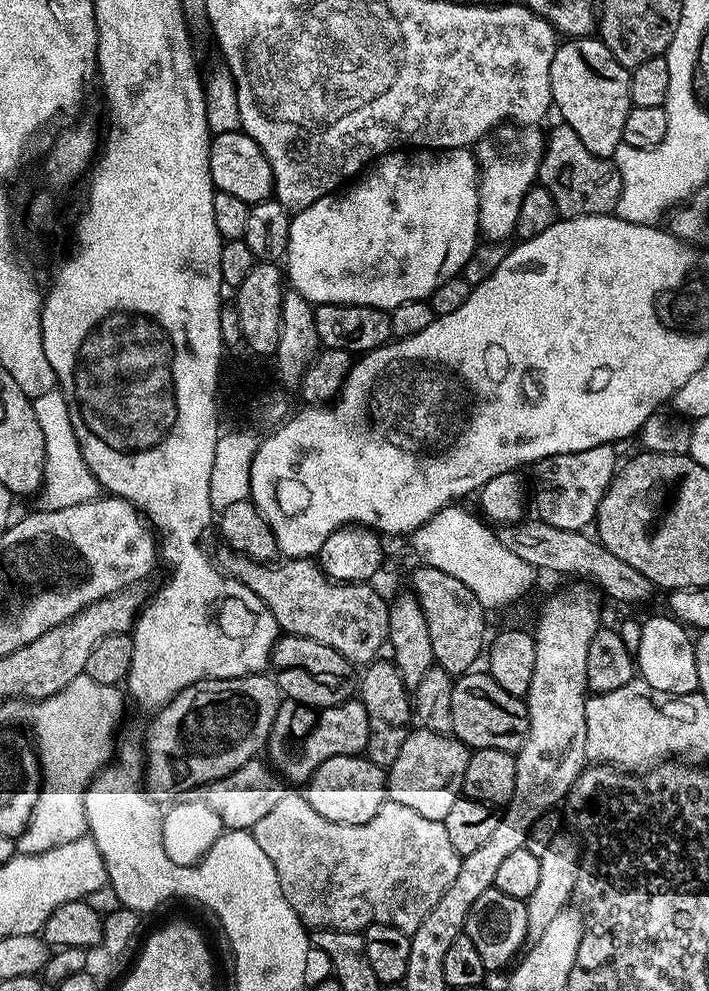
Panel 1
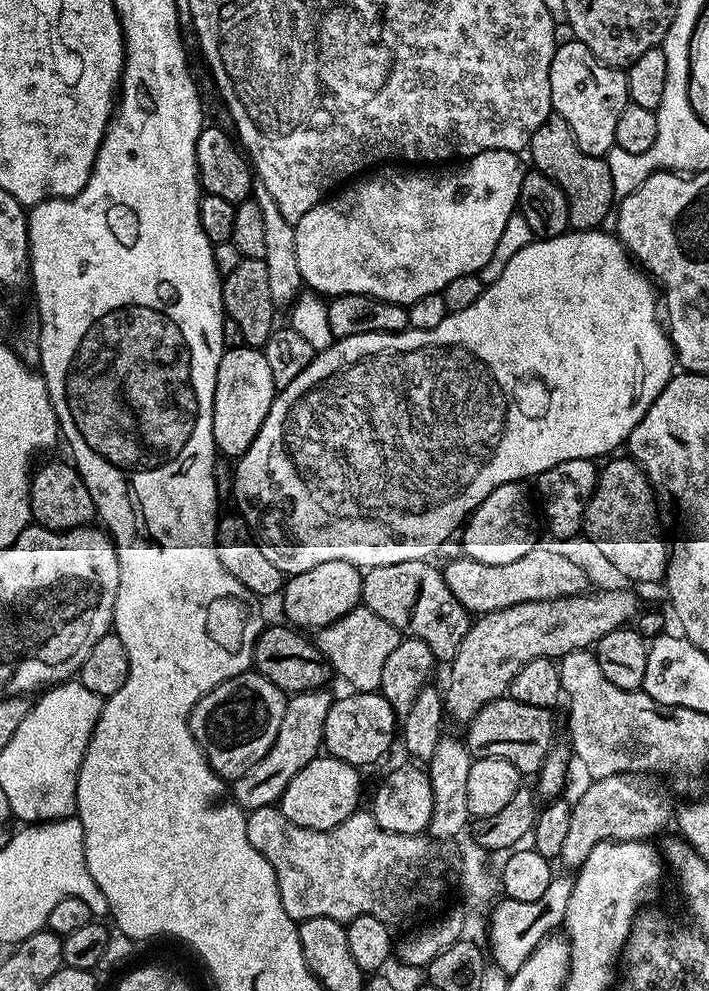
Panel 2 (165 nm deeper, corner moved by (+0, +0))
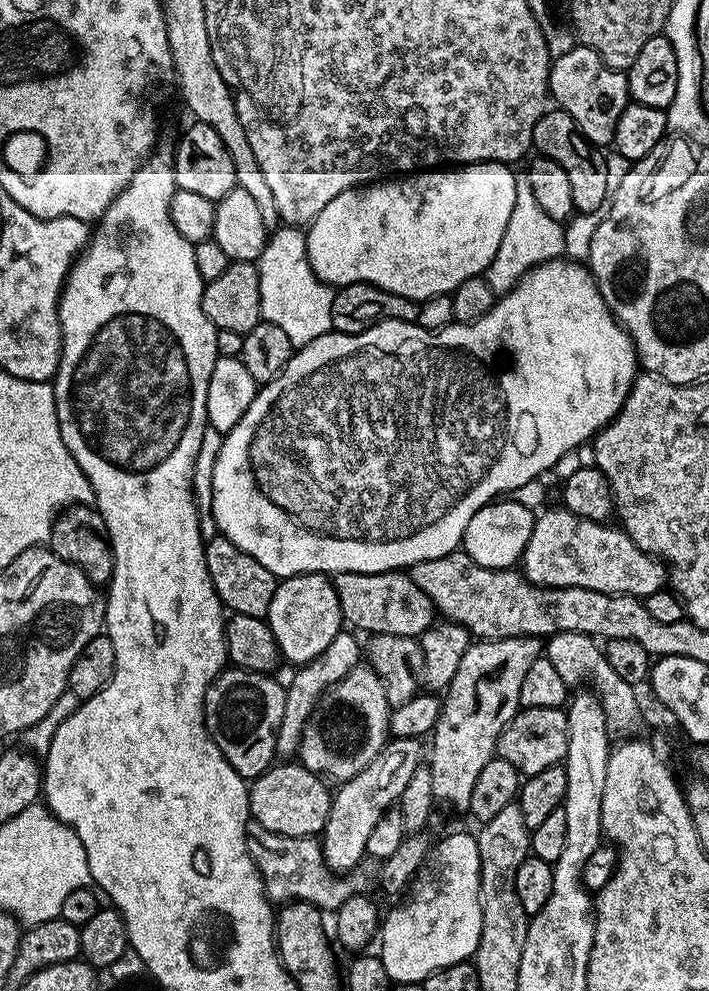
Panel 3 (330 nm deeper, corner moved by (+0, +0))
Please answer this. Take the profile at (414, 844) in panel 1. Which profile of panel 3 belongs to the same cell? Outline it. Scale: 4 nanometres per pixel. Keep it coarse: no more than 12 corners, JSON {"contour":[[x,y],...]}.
{"contour":[[248,825],[246,846],[273,905],[332,914],[365,891],[333,873],[315,836]]}

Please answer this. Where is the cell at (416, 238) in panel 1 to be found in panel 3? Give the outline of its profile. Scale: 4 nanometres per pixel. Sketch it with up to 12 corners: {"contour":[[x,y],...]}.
{"contour":[[517,173],[347,188],[307,225],[318,279],[417,302],[494,262]]}

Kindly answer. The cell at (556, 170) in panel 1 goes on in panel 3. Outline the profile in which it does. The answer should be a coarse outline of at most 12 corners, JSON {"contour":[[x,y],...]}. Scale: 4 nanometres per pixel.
{"contour":[[545,110],[532,148],[566,170],[577,213],[601,211],[605,155],[574,118]]}

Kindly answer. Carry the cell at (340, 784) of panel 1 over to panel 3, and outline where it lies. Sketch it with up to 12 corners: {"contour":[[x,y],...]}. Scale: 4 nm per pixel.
{"contour":[[299,762],[251,781],[248,811],[274,834],[319,837],[333,793]]}

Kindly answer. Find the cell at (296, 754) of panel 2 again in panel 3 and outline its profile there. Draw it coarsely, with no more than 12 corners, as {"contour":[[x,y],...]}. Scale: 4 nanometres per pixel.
{"contour":[[341,630],[286,684],[277,757],[299,753],[321,696],[361,663]]}

